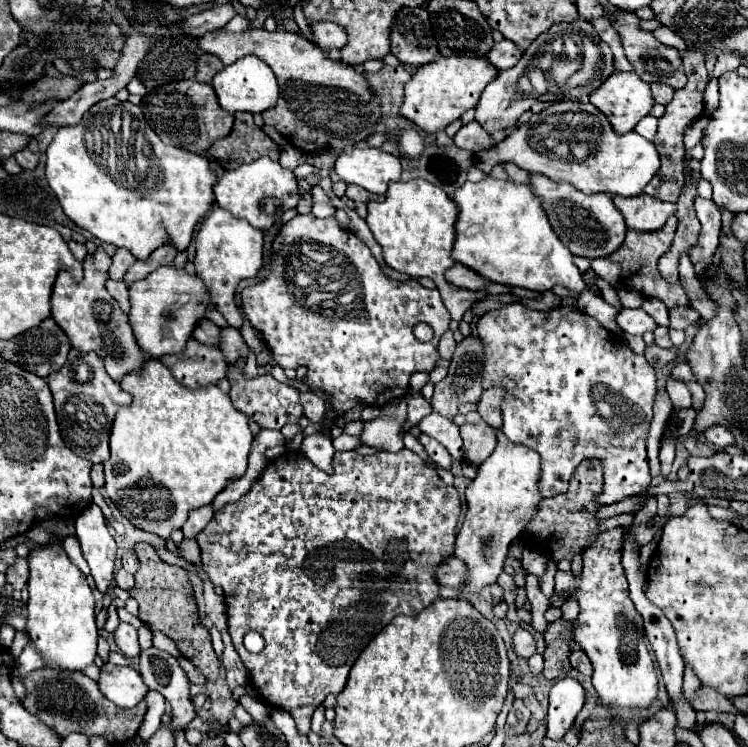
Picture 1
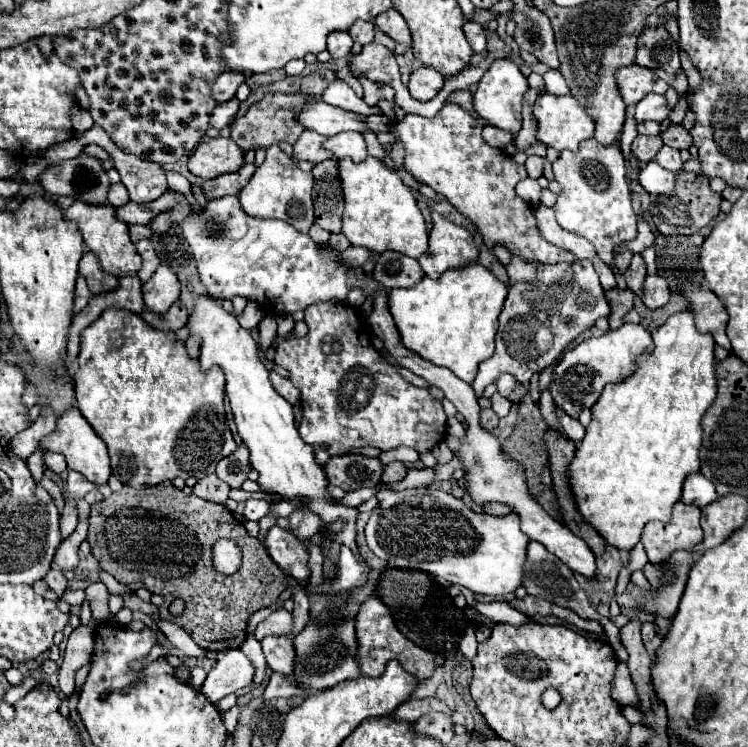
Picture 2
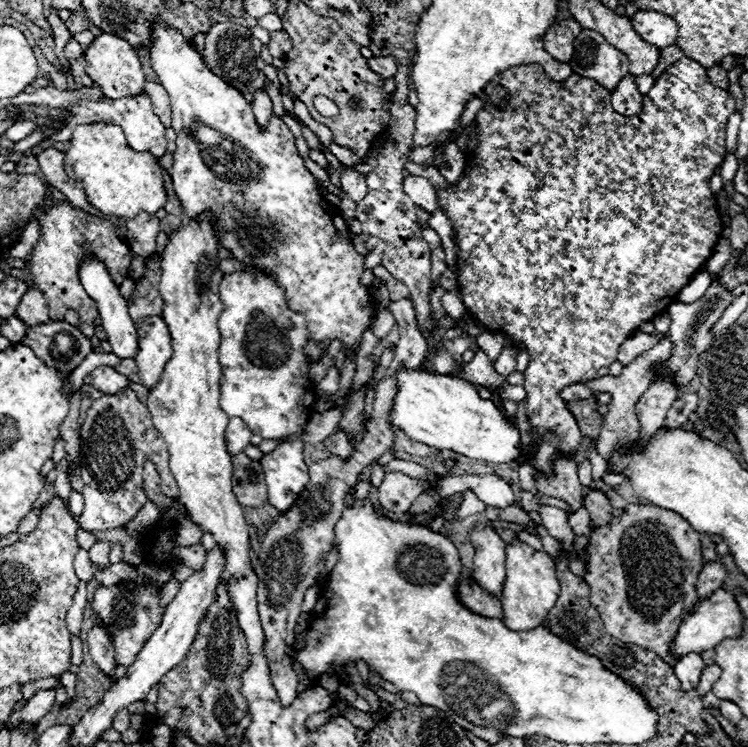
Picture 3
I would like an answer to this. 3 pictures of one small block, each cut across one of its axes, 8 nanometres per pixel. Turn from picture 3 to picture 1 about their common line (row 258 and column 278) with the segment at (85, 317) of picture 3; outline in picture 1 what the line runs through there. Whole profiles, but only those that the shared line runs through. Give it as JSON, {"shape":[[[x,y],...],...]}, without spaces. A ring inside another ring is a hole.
{"shape":[[[248,30],[240,34],[208,32],[200,38],[200,48],[216,54],[226,66],[248,54],[266,62],[278,78],[280,98],[274,108],[262,114],[264,122],[274,126],[286,138],[300,140],[294,144],[304,152],[314,154],[316,150],[322,152],[326,148],[354,148],[356,144],[368,140],[380,122],[380,114],[376,114],[370,106],[374,92],[370,90],[366,76],[344,62],[326,58],[314,42],[300,34],[286,30]]]}

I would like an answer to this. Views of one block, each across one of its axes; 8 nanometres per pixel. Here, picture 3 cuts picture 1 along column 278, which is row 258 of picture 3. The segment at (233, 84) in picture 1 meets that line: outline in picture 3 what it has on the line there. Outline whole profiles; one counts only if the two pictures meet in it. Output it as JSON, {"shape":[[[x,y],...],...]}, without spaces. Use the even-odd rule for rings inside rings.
{"shape":[[[94,258],[86,260],[80,268],[80,280],[82,280],[82,286],[86,288],[86,294],[90,294],[90,298],[94,298],[96,306],[98,306],[98,314],[102,318],[102,328],[108,336],[108,342],[112,346],[112,352],[118,356],[118,358],[134,358],[138,354],[138,334],[136,334],[136,328],[134,328],[134,322],[128,314],[128,304],[126,300],[120,296],[118,288],[114,286],[106,266]]]}

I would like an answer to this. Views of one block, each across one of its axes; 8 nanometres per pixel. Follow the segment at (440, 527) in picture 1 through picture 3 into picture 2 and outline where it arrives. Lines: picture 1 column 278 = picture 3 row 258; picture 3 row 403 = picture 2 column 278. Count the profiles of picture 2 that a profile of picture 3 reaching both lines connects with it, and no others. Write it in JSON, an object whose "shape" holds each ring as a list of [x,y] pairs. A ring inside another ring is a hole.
{"shape":[[[272,526],[266,534],[266,548],[270,558],[292,578],[306,582],[310,580],[308,568],[308,550],[304,542],[300,542],[292,532],[282,530],[280,526]]]}

